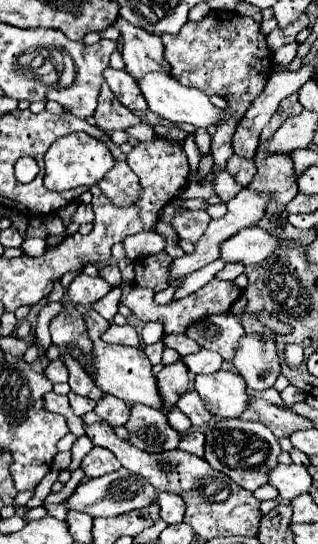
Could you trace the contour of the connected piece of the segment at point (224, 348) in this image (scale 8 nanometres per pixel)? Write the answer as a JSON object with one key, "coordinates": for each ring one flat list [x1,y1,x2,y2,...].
{"coordinates":[[232,313,206,315,204,319,194,321,184,331,184,335,194,339,202,349,216,351,222,355,222,359,230,359,234,355,238,339,244,335,244,327]]}

